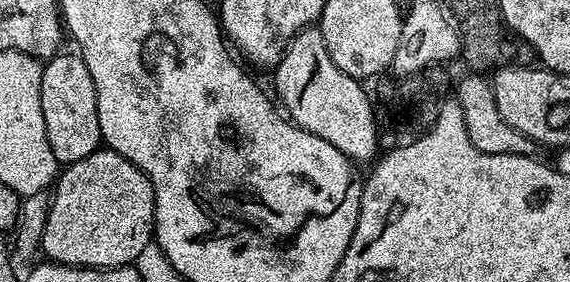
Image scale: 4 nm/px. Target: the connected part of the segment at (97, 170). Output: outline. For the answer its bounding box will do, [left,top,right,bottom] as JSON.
[40,148,156,266]

